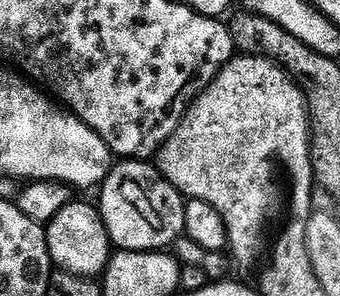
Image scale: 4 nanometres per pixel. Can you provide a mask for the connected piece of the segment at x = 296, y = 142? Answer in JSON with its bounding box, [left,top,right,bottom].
[157,54,313,265]

